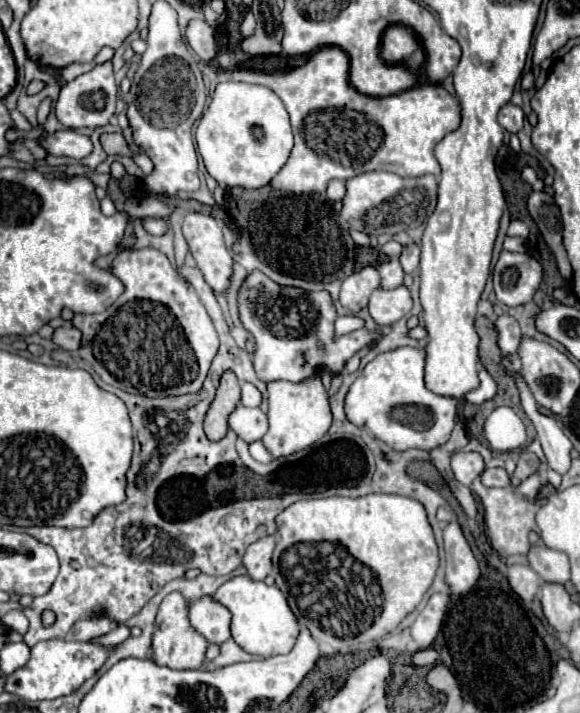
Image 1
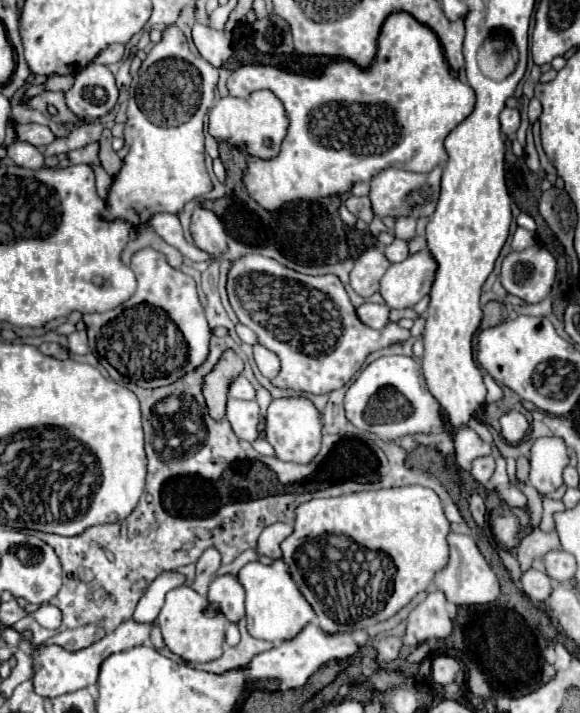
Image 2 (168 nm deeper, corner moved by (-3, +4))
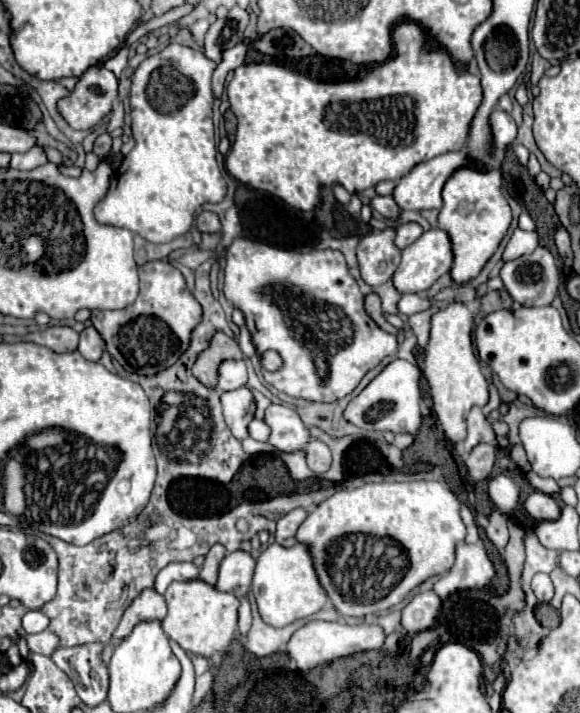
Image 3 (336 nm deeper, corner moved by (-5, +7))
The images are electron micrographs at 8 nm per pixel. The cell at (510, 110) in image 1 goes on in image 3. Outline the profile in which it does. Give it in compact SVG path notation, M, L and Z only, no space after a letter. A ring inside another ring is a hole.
M494 110L490 114L490 130L492 130L492 148L506 150L514 138L516 138L516 122L514 118L504 110Z

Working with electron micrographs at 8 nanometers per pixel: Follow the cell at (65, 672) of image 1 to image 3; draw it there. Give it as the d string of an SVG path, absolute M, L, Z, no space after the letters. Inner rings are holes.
M146 588L142 590L132 604L126 608L116 632L114 632L114 642L126 638L132 628L142 622L142 620L162 620L166 616L168 608L166 608L166 600L162 594L158 594L154 588Z

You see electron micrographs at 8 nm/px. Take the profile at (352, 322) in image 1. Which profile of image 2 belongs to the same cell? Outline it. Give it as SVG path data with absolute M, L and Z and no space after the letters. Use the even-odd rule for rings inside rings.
M364 303L356 307L358 319L372 329L382 329L388 323L388 311L390 309L386 305L376 305L376 303Z

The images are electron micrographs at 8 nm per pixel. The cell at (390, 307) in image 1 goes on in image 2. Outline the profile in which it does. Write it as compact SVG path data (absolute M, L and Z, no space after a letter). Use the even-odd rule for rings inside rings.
M428 251L410 255L406 261L390 265L380 281L380 295L390 309L414 307L430 293L436 261Z

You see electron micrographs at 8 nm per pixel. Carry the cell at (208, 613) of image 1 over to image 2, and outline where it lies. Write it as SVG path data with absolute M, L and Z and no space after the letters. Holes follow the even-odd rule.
M222 575L212 579L206 599L208 613L220 611L232 623L238 623L244 615L244 589L234 575Z

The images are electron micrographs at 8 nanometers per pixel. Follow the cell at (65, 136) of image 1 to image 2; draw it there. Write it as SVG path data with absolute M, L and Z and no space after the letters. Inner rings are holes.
M16 125L16 133L20 141L26 141L34 147L40 145L50 145L52 141L56 141L56 135L46 127L46 125Z

